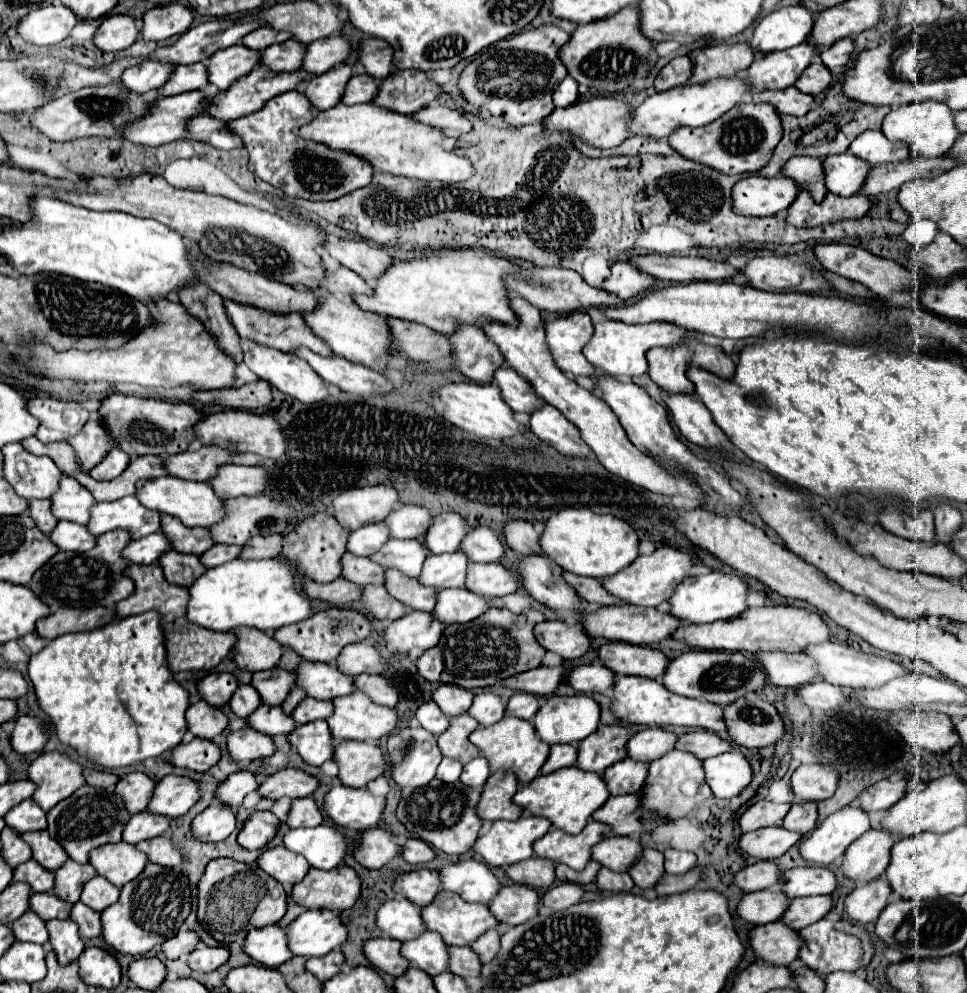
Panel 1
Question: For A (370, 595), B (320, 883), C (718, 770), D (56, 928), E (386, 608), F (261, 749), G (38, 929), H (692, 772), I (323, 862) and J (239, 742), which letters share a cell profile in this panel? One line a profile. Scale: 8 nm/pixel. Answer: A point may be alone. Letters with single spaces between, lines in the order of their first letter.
A E
B
C
D
F J
G
H
I

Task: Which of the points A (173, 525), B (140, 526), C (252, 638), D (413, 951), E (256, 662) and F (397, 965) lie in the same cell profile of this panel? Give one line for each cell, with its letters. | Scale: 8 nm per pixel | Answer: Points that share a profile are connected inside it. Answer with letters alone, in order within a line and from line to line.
A
B
C E
D
F

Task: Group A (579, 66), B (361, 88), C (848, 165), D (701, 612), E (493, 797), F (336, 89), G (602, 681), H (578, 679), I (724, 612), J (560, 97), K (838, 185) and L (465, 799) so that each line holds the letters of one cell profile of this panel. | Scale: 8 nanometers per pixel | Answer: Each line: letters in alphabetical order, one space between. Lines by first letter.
A
B
C K
D I
E
F
G H
J
L

